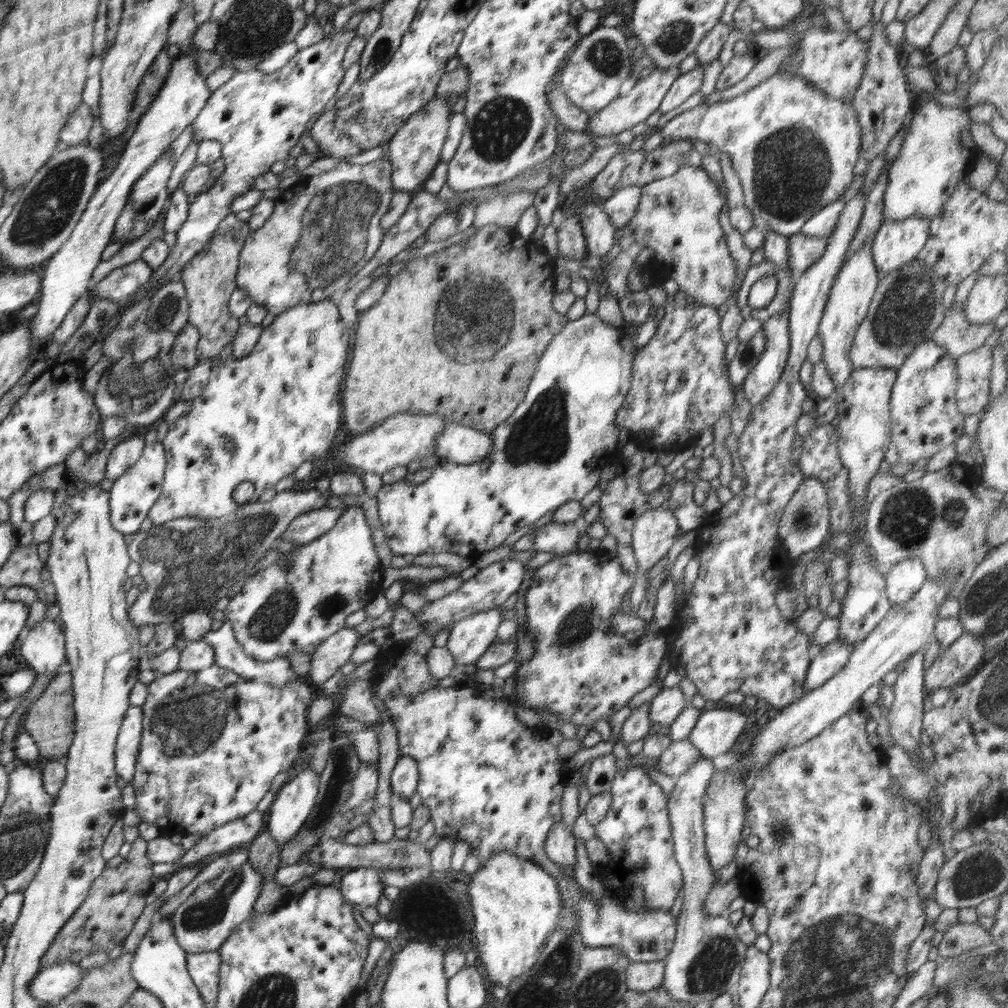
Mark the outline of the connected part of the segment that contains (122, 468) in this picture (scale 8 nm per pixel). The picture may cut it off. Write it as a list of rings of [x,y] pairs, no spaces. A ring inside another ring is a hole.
[[[135,434],[120,441],[109,454],[105,477],[108,480],[120,478],[139,459],[145,444],[143,436]]]

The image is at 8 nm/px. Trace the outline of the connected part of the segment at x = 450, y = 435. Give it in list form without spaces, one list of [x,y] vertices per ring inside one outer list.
[[[448,422],[445,429],[435,436],[435,454],[440,460],[448,460],[458,464],[472,464],[482,460],[492,452],[491,433],[480,432]]]

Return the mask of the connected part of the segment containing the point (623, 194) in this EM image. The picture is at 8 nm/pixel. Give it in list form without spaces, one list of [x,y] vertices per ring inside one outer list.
[[[630,185],[619,189],[612,197],[602,202],[603,211],[616,229],[629,224],[632,215],[636,212],[640,194],[642,187]]]

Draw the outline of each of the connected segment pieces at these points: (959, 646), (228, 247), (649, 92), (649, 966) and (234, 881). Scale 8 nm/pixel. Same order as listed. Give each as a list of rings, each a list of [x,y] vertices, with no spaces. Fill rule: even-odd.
[[[964,632],[928,668],[924,677],[927,697],[940,688],[960,684],[988,655],[981,635]]]
[[[230,213],[221,220],[212,238],[203,249],[181,270],[181,281],[184,283],[187,299],[189,302],[188,323],[195,326],[199,332],[198,360],[212,360],[218,357],[226,344],[233,341],[236,331],[239,329],[241,320],[232,316],[228,310],[231,294],[237,289],[235,283],[240,253],[246,238],[251,233],[247,221],[239,220],[234,213]]]
[[[678,66],[666,68],[664,70],[657,68],[648,77],[640,80],[632,90],[625,95],[620,94],[616,101],[610,102],[602,111],[593,112],[585,132],[598,136],[610,136],[619,134],[624,130],[631,130],[634,126],[645,122],[662,103],[662,100],[668,90],[672,87],[675,79],[679,76]]]
[[[663,960],[629,963],[625,980],[627,988],[636,992],[646,992],[659,987],[663,982],[664,963]]]
[[[246,861],[238,868],[229,868],[216,878],[203,882],[170,916],[178,944],[189,953],[218,951],[229,934],[251,916],[254,903],[261,891],[261,880],[263,883],[263,872],[259,874]]]

